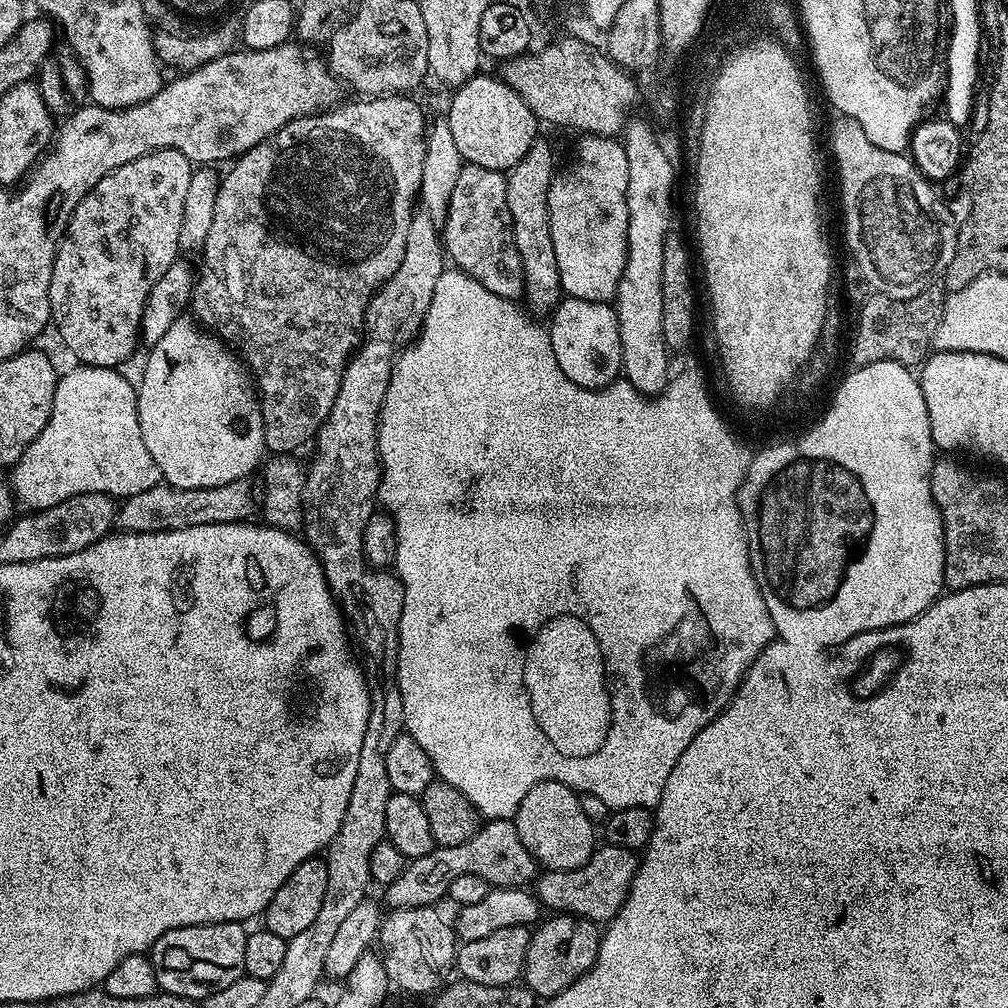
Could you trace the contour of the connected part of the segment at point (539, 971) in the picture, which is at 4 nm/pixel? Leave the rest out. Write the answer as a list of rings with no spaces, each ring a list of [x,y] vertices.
[[[556,914],[551,918],[553,920],[541,923],[532,932],[522,977],[523,983],[540,998],[556,996],[592,969],[598,958],[602,935],[597,925],[590,920],[581,920],[579,916]]]

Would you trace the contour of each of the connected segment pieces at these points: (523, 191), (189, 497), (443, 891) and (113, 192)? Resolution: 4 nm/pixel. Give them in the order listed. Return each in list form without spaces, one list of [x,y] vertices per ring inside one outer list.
[[[537,139],[535,144],[526,150],[522,162],[518,162],[507,173],[506,202],[510,206],[510,218],[514,226],[514,240],[524,267],[524,296],[527,307],[536,312],[551,313],[562,299],[560,271],[554,254],[554,242],[550,234],[548,221],[548,191],[554,183],[552,176],[552,148],[544,141]]]
[[[243,479],[218,488],[186,490],[161,482],[142,494],[127,497],[119,505],[116,524],[126,532],[169,532],[203,524],[235,524],[251,517],[252,492],[248,483]]]
[[[511,819],[507,820],[488,820],[484,825],[477,827],[475,835],[465,844],[459,844],[453,848],[437,847],[435,850],[420,856],[416,860],[408,860],[404,865],[404,872],[394,882],[387,885],[388,908],[395,910],[398,908],[427,908],[439,905],[448,894],[450,882],[462,874],[478,874],[478,878],[486,878],[486,882],[493,889],[521,888],[531,885],[538,876],[538,865],[536,859],[522,846],[522,838],[518,838],[518,830]]]
[[[169,148],[158,150],[138,158],[134,162],[126,162],[126,166],[118,166],[118,170],[106,174],[106,178],[102,178],[98,182],[98,186],[94,186],[94,190],[90,190],[90,194],[86,194],[86,198],[82,198],[82,202],[78,202],[68,223],[68,228],[64,231],[64,238],[56,249],[54,270],[50,278],[50,306],[52,307],[51,323],[54,328],[56,324],[56,332],[60,335],[61,342],[80,359],[77,361],[81,365],[89,368],[119,369],[124,366],[120,364],[126,363],[131,358],[132,351],[135,350],[136,344],[138,345],[140,340],[140,319],[144,313],[150,290],[154,290],[154,282],[158,282],[158,278],[162,278],[162,274],[166,274],[166,270],[170,270],[170,266],[176,263],[182,252],[179,246],[179,231],[182,227],[186,190],[189,189],[193,171],[194,165],[186,158],[186,154],[178,154],[178,150],[170,150]]]

